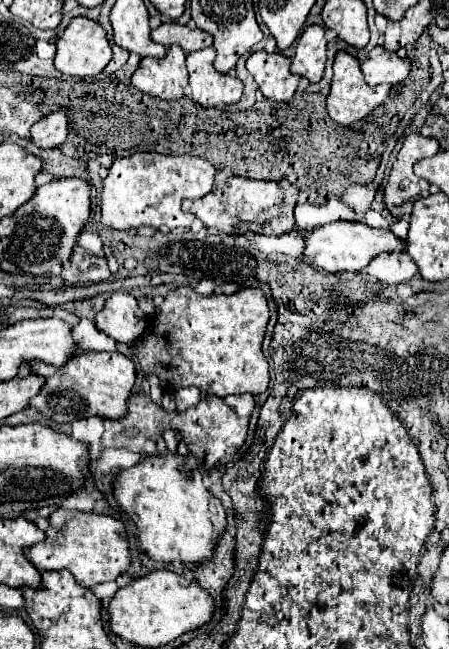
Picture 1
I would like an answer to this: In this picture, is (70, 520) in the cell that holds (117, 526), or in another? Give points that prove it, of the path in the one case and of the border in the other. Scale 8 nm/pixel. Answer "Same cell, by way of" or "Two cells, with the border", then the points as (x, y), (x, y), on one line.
Same cell, by way of (94, 525)

